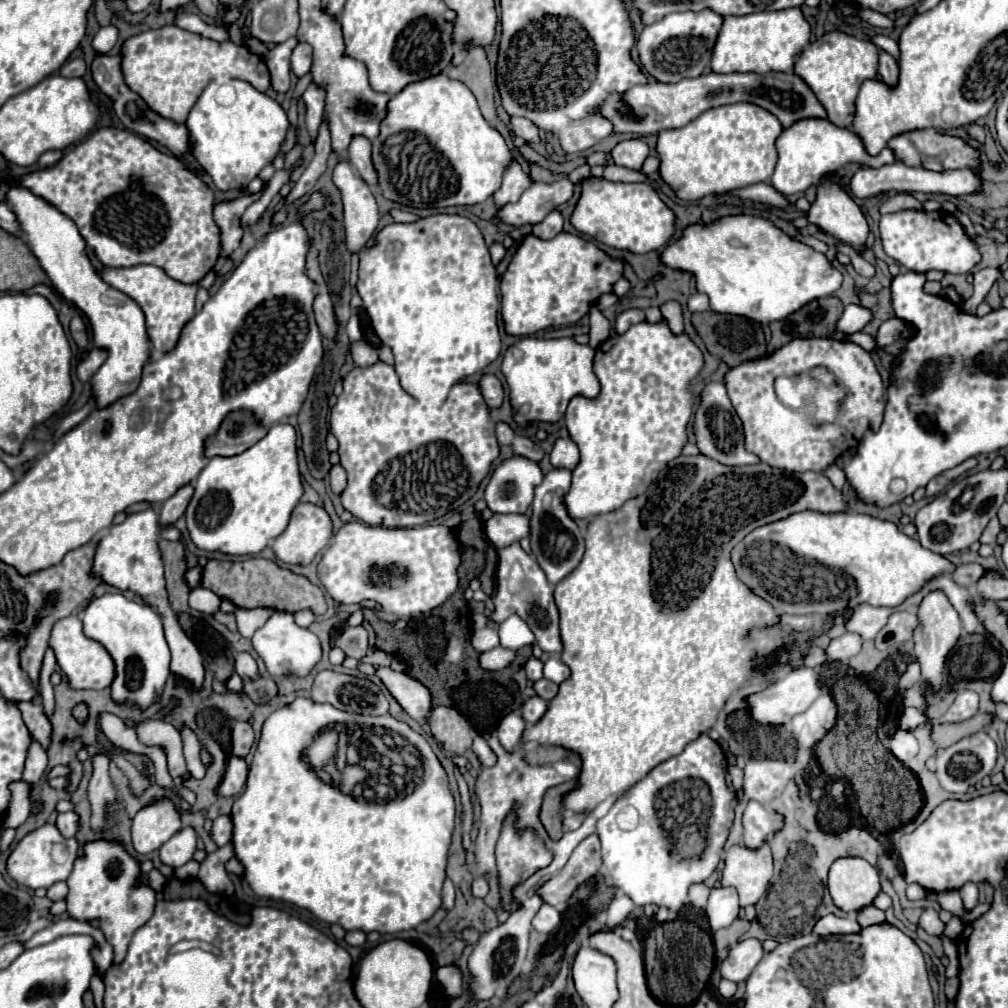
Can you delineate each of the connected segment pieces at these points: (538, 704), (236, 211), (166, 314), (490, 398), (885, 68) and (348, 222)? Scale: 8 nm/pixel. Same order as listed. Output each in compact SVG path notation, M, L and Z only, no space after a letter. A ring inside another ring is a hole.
M539 697L527 699L527 701L523 703L523 707L521 707L521 715L523 715L523 719L527 721L527 725L539 723L539 719L545 715L545 711L547 711L547 701L543 701L543 699L539 699Z
M259 193L215 205L213 213L215 213L215 223L221 231L221 255L223 257L229 257L239 247L241 237L243 237L241 215L257 197L259 197Z
M135 265L127 269L103 269L103 281L111 287L119 289L121 293L129 295L145 313L147 319L147 333L157 353L169 353L187 325L187 321L195 315L195 293L199 285L185 285L171 279L163 269L155 265Z
M483 375L479 387L489 409L497 409L503 405L503 385L495 375Z
M879 49L879 79L887 83L887 87L895 87L899 79L899 65L895 57L891 57L887 51Z
M339 163L333 183L343 195L345 207L345 245L349 253L359 253L379 225L379 211L369 185L357 177L349 163Z

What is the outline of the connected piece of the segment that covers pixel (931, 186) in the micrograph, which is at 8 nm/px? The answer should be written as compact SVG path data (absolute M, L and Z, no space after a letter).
M897 161L893 165L883 165L879 169L859 169L851 181L849 181L849 193L853 197L865 199L865 197L873 197L885 191L899 191L899 193L927 193L927 195L973 195L973 193L981 193L983 191L983 179L971 171L971 169L955 169L955 171L929 171L925 167L907 167L905 163Z

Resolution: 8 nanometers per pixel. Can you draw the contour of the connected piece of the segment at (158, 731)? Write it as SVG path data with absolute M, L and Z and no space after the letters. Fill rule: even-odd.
M145 719L145 721L137 721L133 725L133 729L137 731L137 737L143 745L157 745L169 751L169 773L175 779L175 783L181 783L181 775L187 771L185 765L185 757L183 757L183 741L179 731L161 719Z

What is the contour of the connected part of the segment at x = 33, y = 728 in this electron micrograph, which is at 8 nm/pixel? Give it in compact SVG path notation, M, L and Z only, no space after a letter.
M19 703L19 709L23 713L23 721L27 723L31 735L35 741L41 743L43 749L49 749L51 743L51 721L47 719L41 703Z

